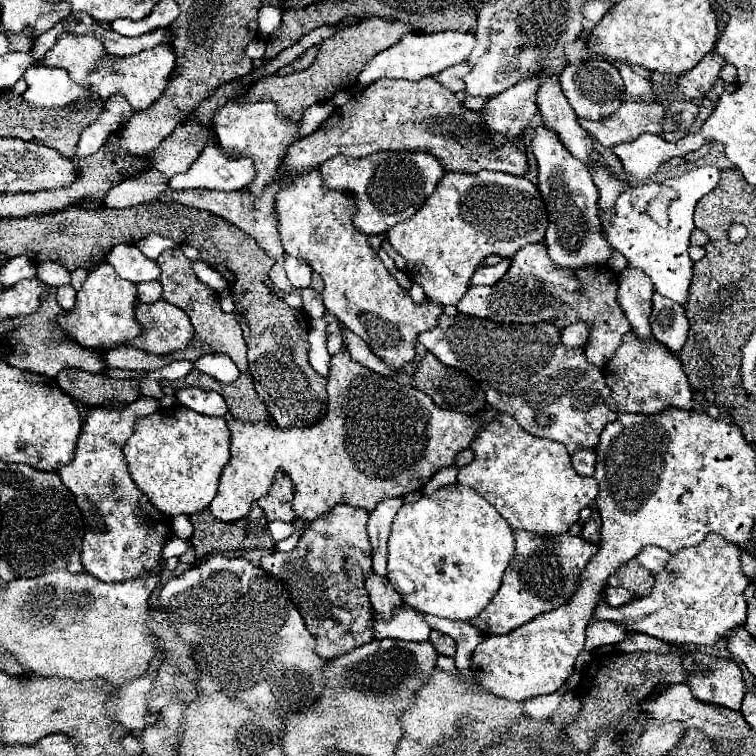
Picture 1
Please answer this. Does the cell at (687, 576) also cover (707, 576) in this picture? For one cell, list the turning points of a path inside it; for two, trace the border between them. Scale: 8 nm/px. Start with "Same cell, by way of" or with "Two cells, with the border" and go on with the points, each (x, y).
Same cell, by way of (697, 580)

